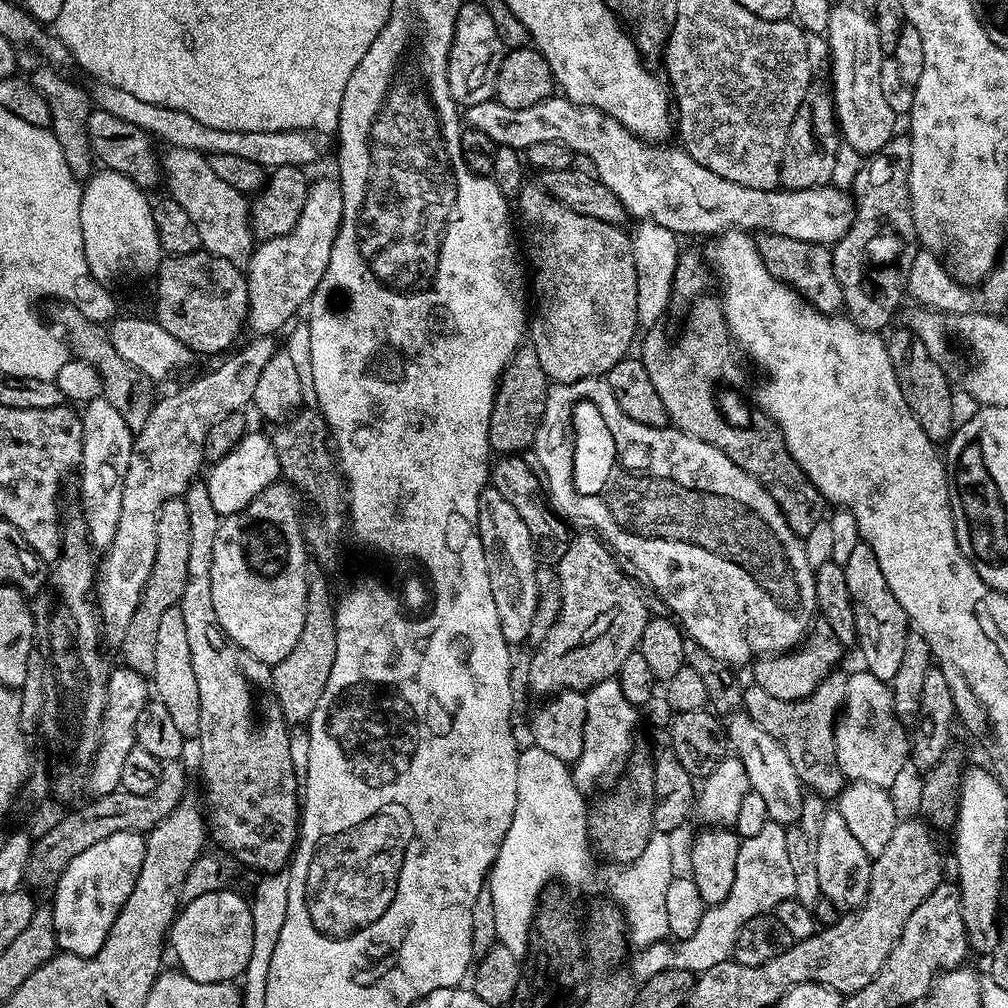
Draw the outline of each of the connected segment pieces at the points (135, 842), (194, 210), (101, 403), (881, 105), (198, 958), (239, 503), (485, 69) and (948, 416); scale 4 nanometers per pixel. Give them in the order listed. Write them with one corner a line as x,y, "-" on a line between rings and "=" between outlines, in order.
119,832
110,834
110,838
102,838
102,842
97,842
90,846
90,850
82,850
62,870
62,874
56,880
50,907
54,918
54,930
56,931
56,947
60,952
69,952
75,956
93,956
102,950
106,938
110,934
110,926
118,918
126,898
134,890
134,882
142,870
142,858
144,857
145,837
139,832
=
164,148
162,152
162,180
168,183
167,195
190,214
194,227
198,229
201,249
213,252
227,260
247,261
254,247
250,204
245,193
234,190
227,182
222,182
214,170
210,170
208,156
202,152
185,148
=
103,395
83,405
82,419
84,437
78,465
80,492
84,495
82,515
88,525
88,538
93,549
107,550
118,526
118,514
122,512
122,486
126,478
126,466
130,466
134,434
119,416
116,407
110,406
=
848,2
837,3
829,14
826,37
831,52
830,91
836,103
836,123
843,143
864,158
883,152
897,131
898,118
894,110
890,110
878,82
886,53
878,46
876,21
867,11
852,7
=
230,888
187,901
169,929
168,942
184,975
196,982
231,983
239,979
253,950
253,916
249,901
=
248,430
240,441
222,457
220,461
213,463
208,469
206,483
210,490
210,502
214,510
218,510
221,518
242,510
258,498
262,490
266,490
271,484
281,479
278,454
272,445
271,435
254,430
=
461,3
448,54
448,85
457,105
467,109
495,97
496,78
505,51
503,42
498,38
498,30
494,30
494,21
490,18
487,7
483,3
=
895,328
887,333
886,343
894,366
894,378
898,378
898,387
902,389
902,398
906,398
906,406
910,406
914,418
918,418
918,426
922,426
926,438
933,442
947,441
954,431
952,388
948,385
948,376
940,365
941,361
926,350
922,338
914,335
911,328

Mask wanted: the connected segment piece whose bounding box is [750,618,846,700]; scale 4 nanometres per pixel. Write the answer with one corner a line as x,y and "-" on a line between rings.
823,618
813,619
808,635
790,652
781,652
774,656
757,656
750,665
751,683
758,689
783,700
801,700
809,696
822,681
837,671
840,655
846,652
845,645
838,642
830,622

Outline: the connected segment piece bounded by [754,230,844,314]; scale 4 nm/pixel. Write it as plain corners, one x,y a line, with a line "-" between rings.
763,230
757,231
754,239
766,270
770,270
774,278
796,291
819,312
836,314
843,309
842,286
838,286
838,278
834,278
832,250
829,245
802,242
798,238
786,238
782,234

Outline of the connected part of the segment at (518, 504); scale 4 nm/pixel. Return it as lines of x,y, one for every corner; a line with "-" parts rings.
520,454
501,455
497,459
500,461
497,464
495,461
491,465
490,484
498,490
498,494
502,494
502,498
506,498
506,502
510,502
510,506
514,506
514,510
518,510
522,522
526,522
526,530
530,530
532,546
537,553
541,557
549,556
552,559
549,561
556,562
568,549
570,533
567,526
569,525
554,511
537,469
531,463
528,465
524,459
525,457

